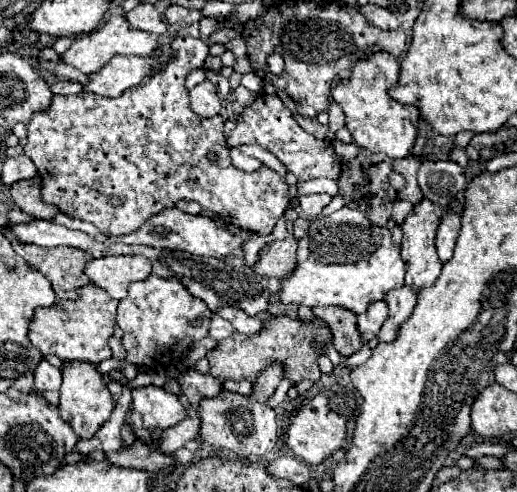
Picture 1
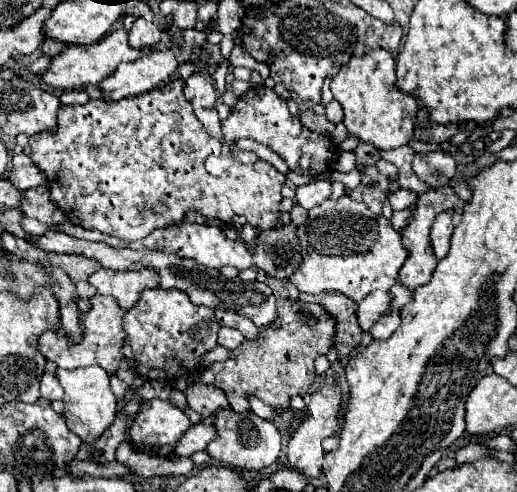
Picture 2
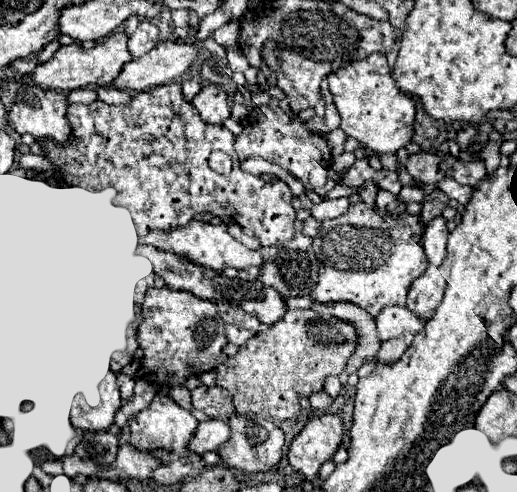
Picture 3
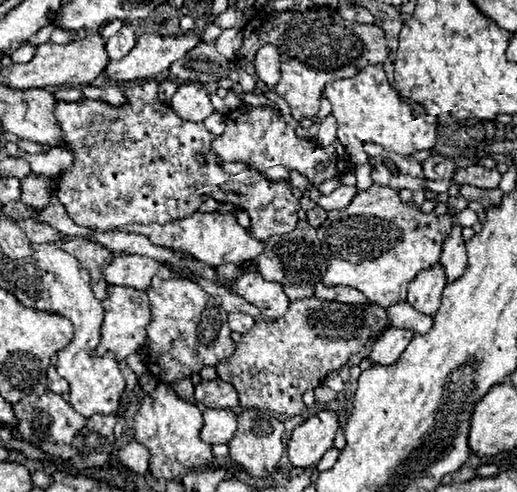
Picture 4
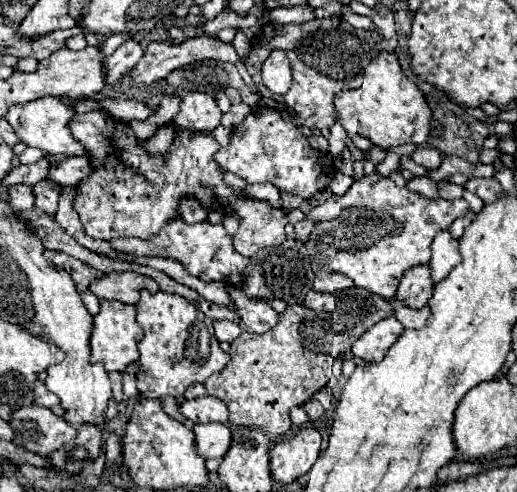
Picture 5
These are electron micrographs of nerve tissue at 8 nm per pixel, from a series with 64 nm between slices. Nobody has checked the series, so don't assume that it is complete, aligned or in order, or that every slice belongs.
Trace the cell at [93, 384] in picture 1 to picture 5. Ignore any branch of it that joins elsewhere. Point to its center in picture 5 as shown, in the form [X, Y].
[4, 259]

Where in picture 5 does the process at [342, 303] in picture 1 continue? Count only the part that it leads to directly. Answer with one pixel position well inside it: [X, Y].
[373, 234]

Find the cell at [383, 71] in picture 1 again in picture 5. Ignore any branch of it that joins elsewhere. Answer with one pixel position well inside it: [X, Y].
[387, 107]

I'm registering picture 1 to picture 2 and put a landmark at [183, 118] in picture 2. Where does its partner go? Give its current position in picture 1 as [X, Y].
[179, 109]

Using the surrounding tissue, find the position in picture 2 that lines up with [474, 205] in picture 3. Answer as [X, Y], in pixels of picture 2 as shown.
[478, 203]

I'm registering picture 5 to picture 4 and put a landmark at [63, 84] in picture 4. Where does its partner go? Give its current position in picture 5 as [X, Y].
[72, 93]

